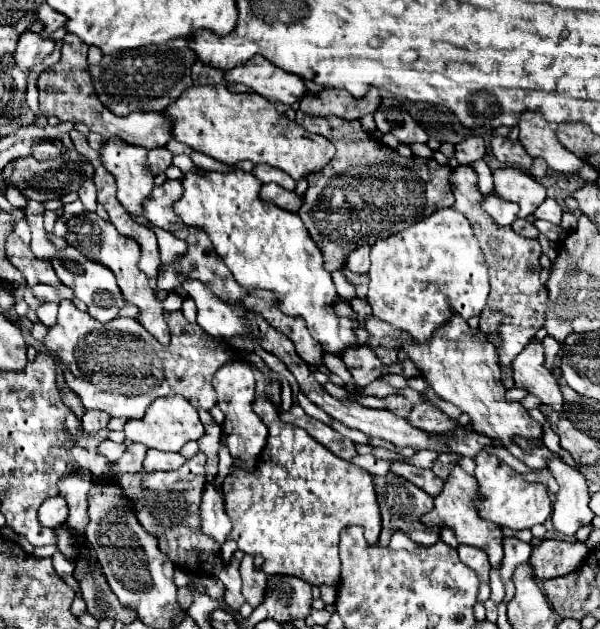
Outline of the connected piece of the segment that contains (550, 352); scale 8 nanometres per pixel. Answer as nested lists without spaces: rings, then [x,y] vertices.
[[[546,336],[542,343],[545,351],[545,366],[553,371],[553,362],[561,349],[561,345],[550,336]]]

